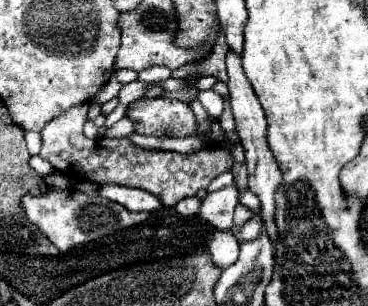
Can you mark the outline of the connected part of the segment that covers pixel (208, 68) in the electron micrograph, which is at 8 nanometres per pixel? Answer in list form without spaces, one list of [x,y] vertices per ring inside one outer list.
[[[221,30],[219,38],[217,38],[217,44],[213,46],[211,54],[205,60],[201,60],[199,64],[189,64],[189,66],[183,66],[183,68],[175,70],[173,78],[187,78],[191,74],[199,74],[199,76],[215,76],[217,80],[226,84],[228,75],[225,63],[228,50],[225,33]]]

